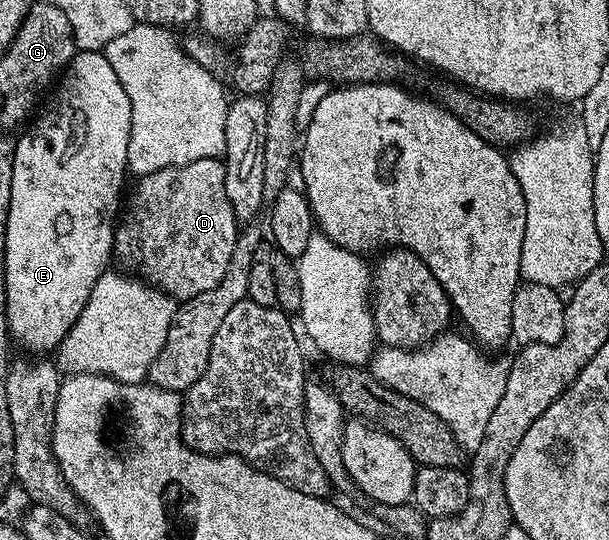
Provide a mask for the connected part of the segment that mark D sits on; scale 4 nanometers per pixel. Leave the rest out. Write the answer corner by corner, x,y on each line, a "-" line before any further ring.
205,158
141,175
130,203
128,198
114,227
113,257
126,266
142,266
141,273
175,300
214,290
224,280
224,272
228,272
232,248
236,248
240,233
238,217
232,212
232,204
228,204
228,192
224,192
225,175
222,158

